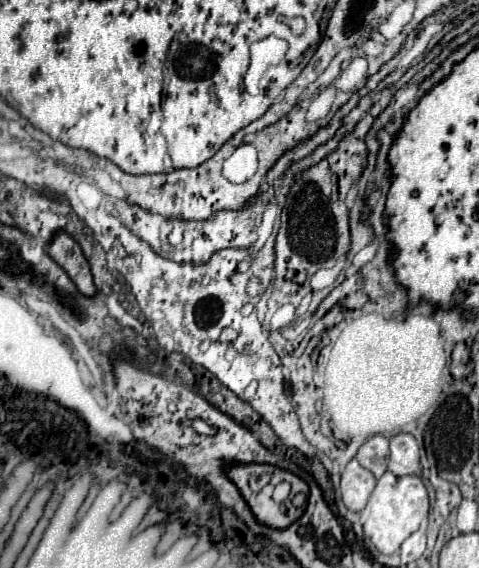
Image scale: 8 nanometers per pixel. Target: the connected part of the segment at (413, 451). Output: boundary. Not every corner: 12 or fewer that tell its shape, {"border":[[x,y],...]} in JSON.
{"border":[[413,435],[391,439],[389,469],[397,475],[421,471]]}

